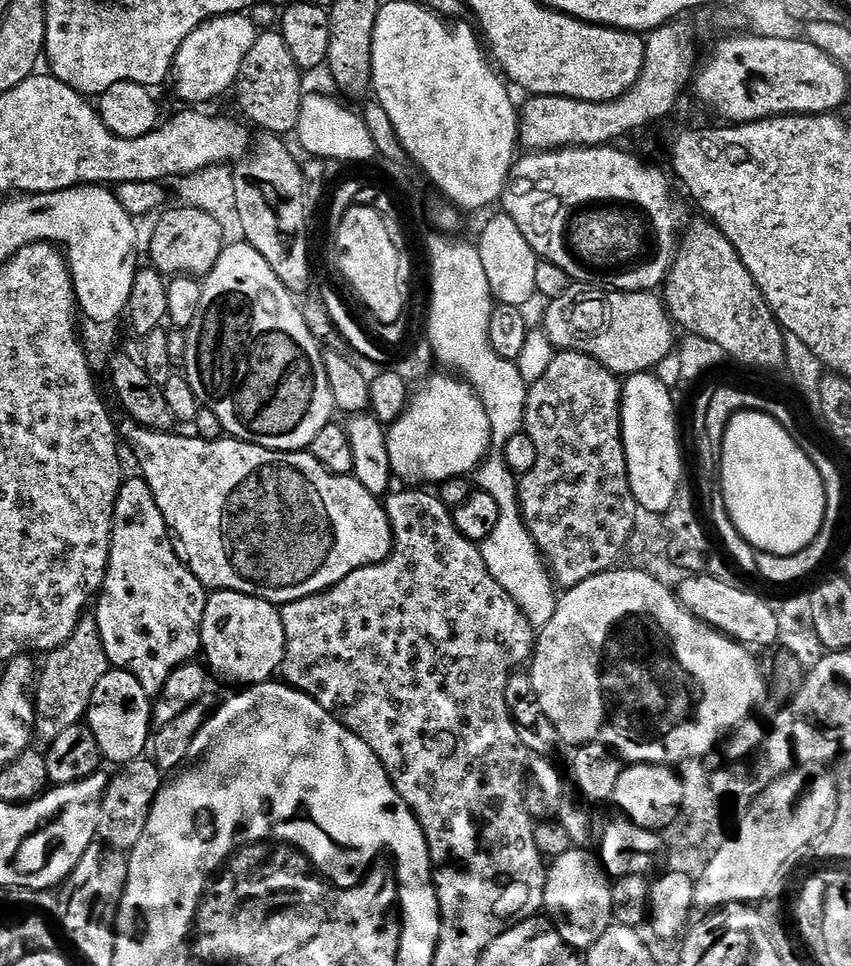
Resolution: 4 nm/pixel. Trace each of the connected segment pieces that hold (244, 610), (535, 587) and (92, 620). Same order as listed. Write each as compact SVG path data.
M213 591L203 614L200 638L207 667L214 674L240 680L242 684L267 683L284 662L285 628L282 626L280 608L263 596Z
M489 454L476 469L474 480L479 491L490 494L500 507L500 517L498 526L494 526L494 534L487 536L479 545L482 558L490 574L494 574L498 586L502 586L502 590L506 590L506 594L510 594L510 598L518 602L518 606L533 627L543 628L550 618L554 618L558 592L548 571L548 565L545 564L544 557L540 555L536 537L529 532L524 519L520 517L517 477L508 468L503 455Z
M85 614L74 626L74 632L66 642L47 653L48 661L38 676L38 687L34 692L36 708L35 739L51 742L68 727L81 723L88 715L90 698L94 686L110 671L106 646L102 646L102 634L98 630L95 615Z

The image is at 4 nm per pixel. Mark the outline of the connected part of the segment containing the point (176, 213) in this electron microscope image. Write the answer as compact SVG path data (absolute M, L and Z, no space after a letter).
M177 206L169 212L159 213L154 226L153 238L146 249L147 255L152 255L151 267L163 273L165 277L195 277L203 278L218 262L226 247L222 229L217 219L212 218L206 210Z

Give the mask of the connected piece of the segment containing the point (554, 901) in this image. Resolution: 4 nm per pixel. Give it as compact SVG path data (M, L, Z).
M575 846L569 848L566 854L555 857L547 873L543 907L547 919L572 948L587 950L613 923L613 881L593 853L591 856L588 850Z

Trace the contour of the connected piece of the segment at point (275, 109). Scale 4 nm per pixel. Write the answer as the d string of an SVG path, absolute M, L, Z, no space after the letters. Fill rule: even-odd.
M261 31L256 37L256 44L246 56L245 61L241 64L241 72L238 81L238 91L236 100L240 103L242 111L248 115L247 123L249 125L257 124L258 127L264 128L268 134L288 134L295 133L296 123L302 118L302 104L300 108L300 76L302 69L296 65L292 55L286 50L284 45L284 37L279 31L272 32Z

